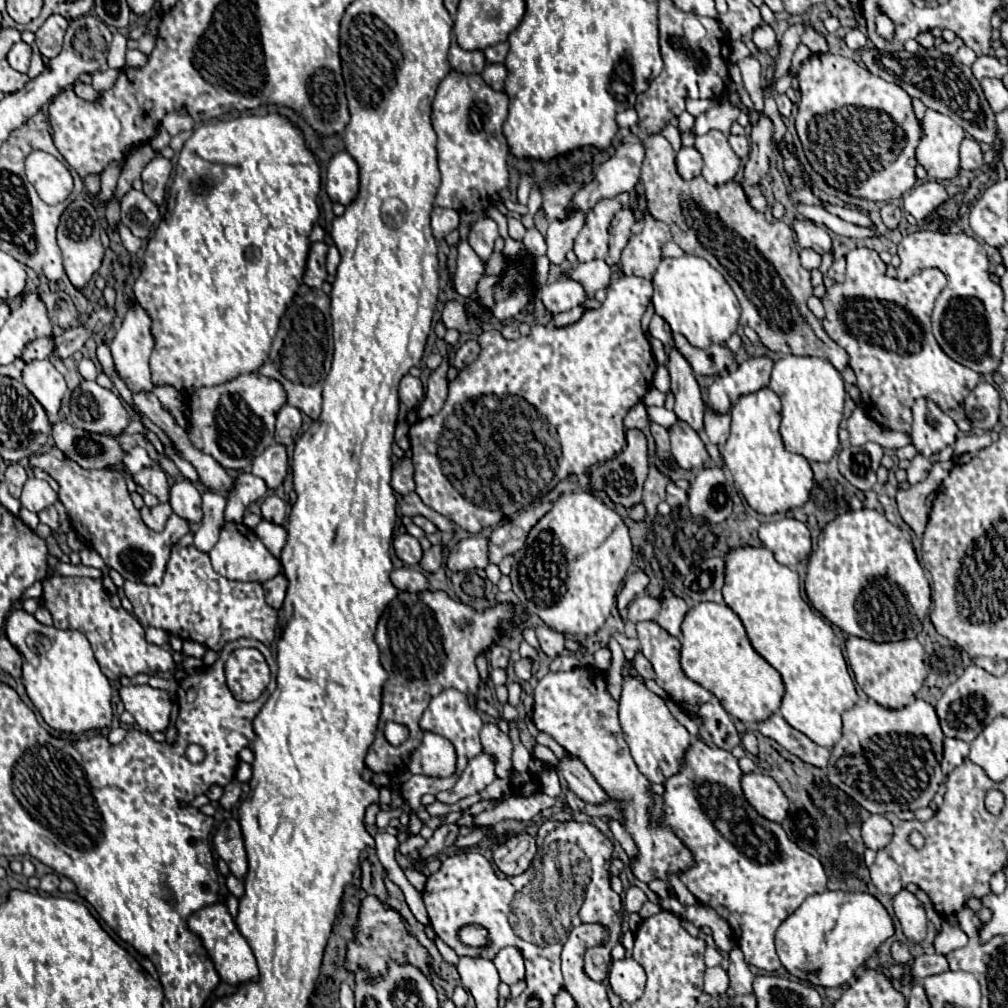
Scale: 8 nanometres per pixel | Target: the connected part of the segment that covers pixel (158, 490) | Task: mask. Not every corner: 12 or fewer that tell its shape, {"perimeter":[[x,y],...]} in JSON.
{"perimeter":[[160,465],[142,469],[134,481],[168,501],[170,485]]}

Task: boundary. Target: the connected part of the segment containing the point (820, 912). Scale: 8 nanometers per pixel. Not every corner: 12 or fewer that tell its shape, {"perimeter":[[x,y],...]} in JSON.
{"perimeter":[[870,893],[810,895],[778,929],[790,975],[850,983],[894,935]]}

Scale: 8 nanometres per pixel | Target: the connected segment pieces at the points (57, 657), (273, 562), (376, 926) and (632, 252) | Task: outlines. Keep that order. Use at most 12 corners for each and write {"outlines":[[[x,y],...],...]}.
{"outlines":[[[24,609],[4,631],[52,729],[112,725],[112,687],[80,631]],[[224,523],[210,551],[226,579],[264,583],[280,559],[244,523]],[[366,897],[346,967],[374,977],[390,959],[426,975],[428,951],[402,915]],[[644,217],[622,251],[622,271],[652,277],[670,229]]]}

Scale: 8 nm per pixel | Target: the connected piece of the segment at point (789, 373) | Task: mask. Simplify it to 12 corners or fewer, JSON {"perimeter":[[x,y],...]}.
{"perimeter":[[786,355],[770,389],[782,399],[790,453],[830,461],[846,396],[826,359]]}

